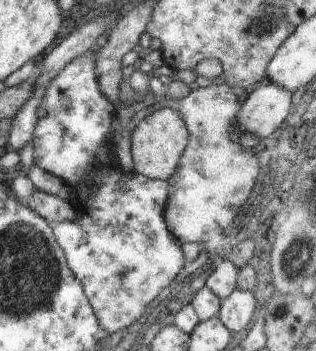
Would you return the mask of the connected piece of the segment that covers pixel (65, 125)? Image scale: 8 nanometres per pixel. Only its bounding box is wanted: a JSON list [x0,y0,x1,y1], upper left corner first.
[31,49,185,335]

